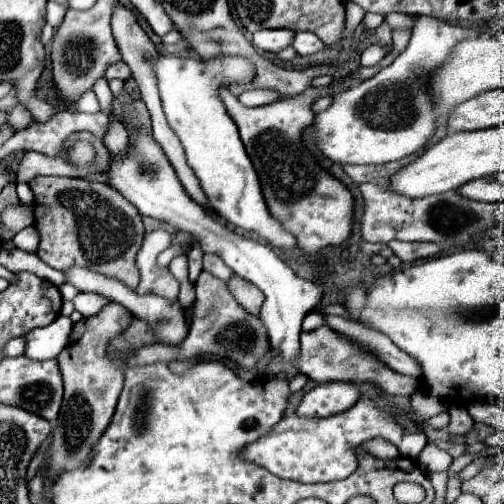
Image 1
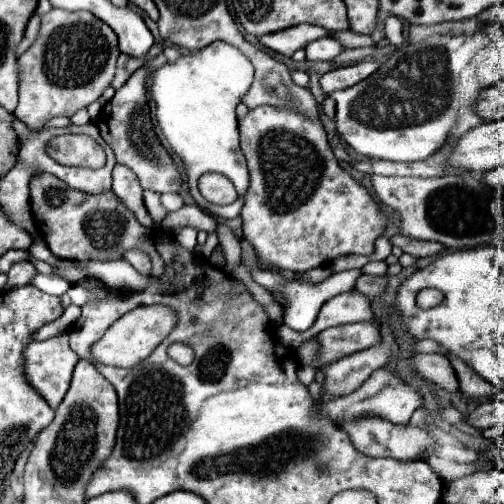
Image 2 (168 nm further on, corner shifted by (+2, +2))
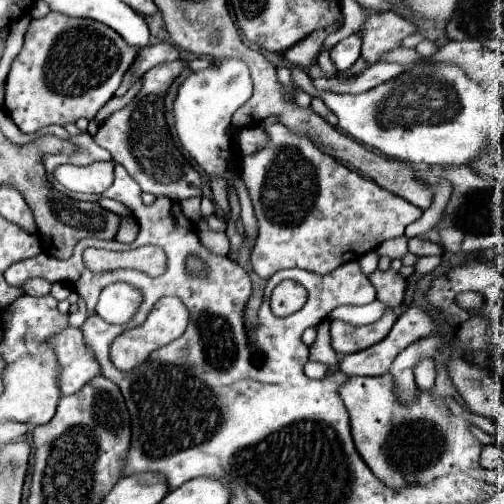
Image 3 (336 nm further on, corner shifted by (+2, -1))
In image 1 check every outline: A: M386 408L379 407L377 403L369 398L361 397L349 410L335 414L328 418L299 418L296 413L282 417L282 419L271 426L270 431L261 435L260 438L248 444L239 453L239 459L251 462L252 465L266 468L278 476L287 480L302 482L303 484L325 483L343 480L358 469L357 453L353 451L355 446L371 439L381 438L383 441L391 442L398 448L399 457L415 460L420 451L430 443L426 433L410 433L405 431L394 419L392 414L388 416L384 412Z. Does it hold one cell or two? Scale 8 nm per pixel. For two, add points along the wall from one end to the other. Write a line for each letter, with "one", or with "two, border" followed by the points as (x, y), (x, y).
A: one

